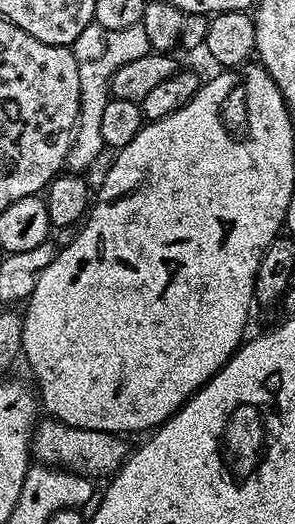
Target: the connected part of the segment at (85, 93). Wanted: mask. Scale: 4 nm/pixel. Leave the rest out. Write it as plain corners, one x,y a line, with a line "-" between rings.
93,21
76,36
72,47
76,64
80,72
80,112
78,126
74,129
74,139
66,157
65,169
70,172
86,172
86,169
104,153
104,136
100,136
100,119
104,113
104,104
110,97
110,77
116,68
124,68
131,60
140,60
140,56
151,53
148,32
141,22
132,24
132,28
104,28

